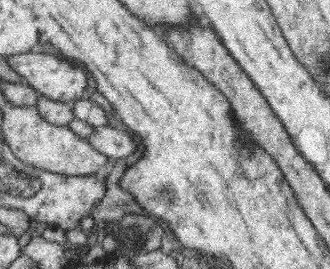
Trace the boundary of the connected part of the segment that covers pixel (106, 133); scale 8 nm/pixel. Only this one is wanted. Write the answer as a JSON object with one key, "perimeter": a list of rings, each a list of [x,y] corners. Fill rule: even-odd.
{"perimeter":[[[97,127],[88,137],[88,142],[95,151],[108,158],[125,159],[137,151],[135,141],[129,134],[117,131],[113,127]]]}

